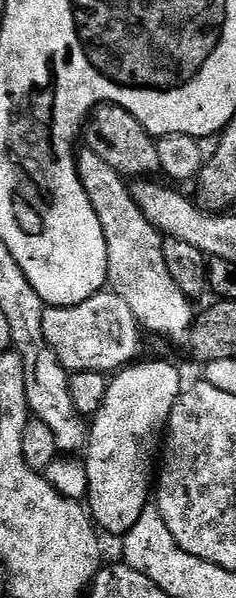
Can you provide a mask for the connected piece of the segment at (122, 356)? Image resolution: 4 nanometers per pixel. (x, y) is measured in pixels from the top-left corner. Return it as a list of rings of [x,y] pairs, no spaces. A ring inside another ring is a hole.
[[[102,290],[66,308],[46,307],[41,314],[41,329],[58,365],[70,373],[113,374],[126,367],[137,352],[137,319],[131,314],[127,302],[112,290]]]

